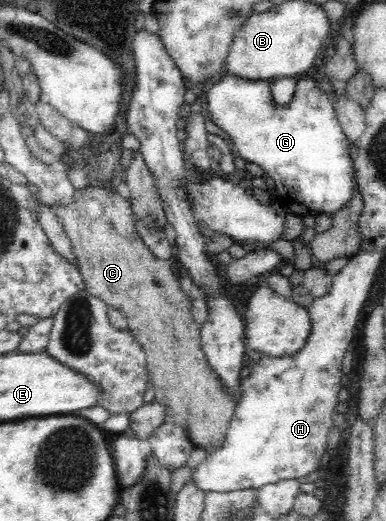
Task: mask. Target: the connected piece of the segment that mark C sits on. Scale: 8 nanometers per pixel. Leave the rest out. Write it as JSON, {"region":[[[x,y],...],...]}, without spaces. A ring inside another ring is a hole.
{"region":[[[87,186],[74,191],[74,201],[70,205],[54,205],[52,210],[70,238],[85,289],[94,297],[102,298],[109,308],[119,309],[127,317],[129,331],[144,348],[147,372],[155,391],[154,401],[165,407],[166,421],[184,428],[196,447],[212,453],[225,441],[236,403],[224,391],[222,382],[208,363],[201,342],[202,326],[192,318],[192,299],[181,290],[179,275],[172,270],[172,262],[158,259],[146,246],[137,232],[130,203],[116,190]]]}

